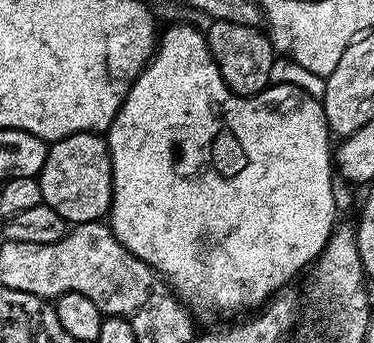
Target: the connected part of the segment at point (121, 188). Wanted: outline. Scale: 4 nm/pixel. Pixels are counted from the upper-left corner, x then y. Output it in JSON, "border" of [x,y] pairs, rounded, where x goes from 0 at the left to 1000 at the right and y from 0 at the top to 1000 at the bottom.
{"border":[[[471,67],[463,79],[436,82],[406,169],[358,236],[348,271],[337,271],[332,303],[305,341],[283,385],[299,446],[299,609],[294,659],[305,691],[380,761],[428,793],[439,822],[460,840],[481,880],[516,910],[570,907],[578,918],[620,918],[650,895],[693,901],[738,857],[773,834],[770,825],[802,787],[853,755],[877,697],[901,659],[904,606],[893,586],[893,429],[877,420],[882,385],[866,338],[864,297],[829,274],[810,251],[786,242],[727,242],[687,277],[631,277],[594,236],[583,190],[556,140],[543,87],[511,79],[503,67]]]}

